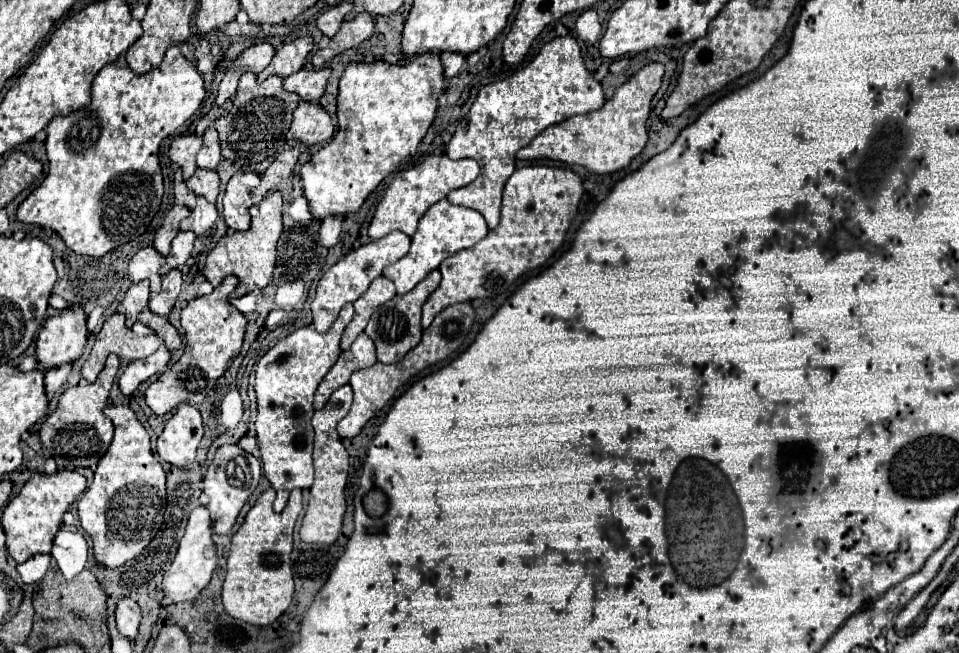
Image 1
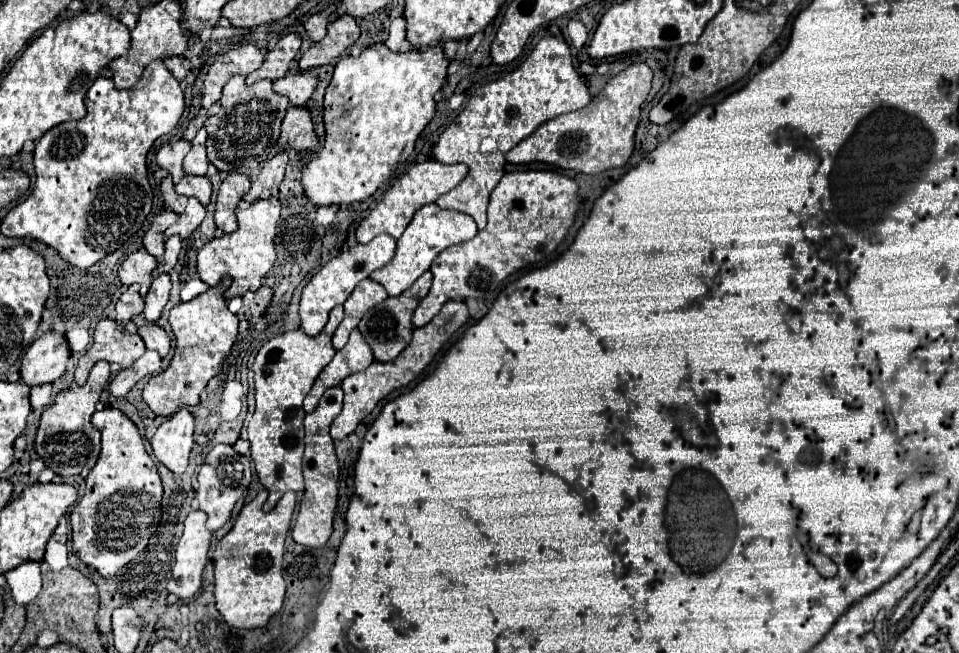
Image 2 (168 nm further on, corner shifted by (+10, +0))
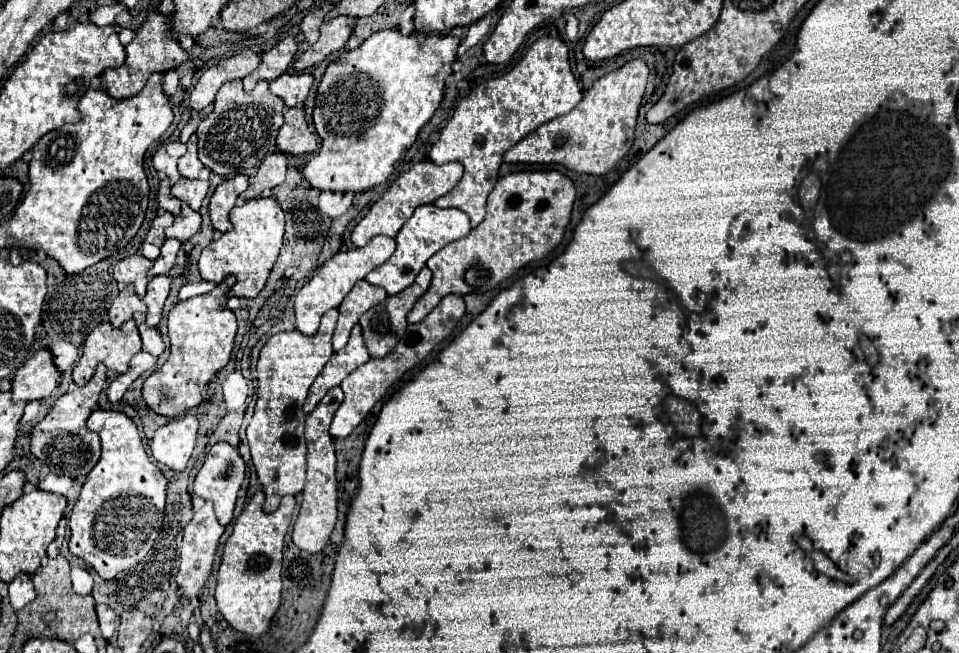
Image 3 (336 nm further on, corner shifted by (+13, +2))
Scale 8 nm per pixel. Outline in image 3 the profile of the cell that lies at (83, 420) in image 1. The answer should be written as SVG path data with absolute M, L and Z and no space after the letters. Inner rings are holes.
M99 364L95 376L83 388L77 388L75 392L65 392L55 402L51 412L39 424L35 424L31 432L31 454L37 460L41 460L45 466L49 466L53 474L69 476L69 478L85 478L91 472L91 468L97 464L101 452L99 434L91 432L85 426L85 422L93 412L93 408L97 406L97 396L103 390L105 382L107 382L107 368Z

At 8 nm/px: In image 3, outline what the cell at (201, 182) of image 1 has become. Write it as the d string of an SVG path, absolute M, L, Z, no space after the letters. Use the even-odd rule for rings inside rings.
M179 178L179 182L171 188L171 194L183 202L187 202L193 210L201 208L203 198L207 196L207 188L209 182L207 180L187 180L187 178Z

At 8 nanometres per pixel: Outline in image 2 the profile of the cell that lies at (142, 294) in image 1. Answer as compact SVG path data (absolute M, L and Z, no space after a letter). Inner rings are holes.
M132 284L132 286L128 286L124 292L122 292L122 296L120 296L120 300L116 302L116 322L118 322L118 326L122 328L132 316L136 316L136 314L140 314L142 310L144 310L144 300L142 300L142 296L138 294L138 284Z

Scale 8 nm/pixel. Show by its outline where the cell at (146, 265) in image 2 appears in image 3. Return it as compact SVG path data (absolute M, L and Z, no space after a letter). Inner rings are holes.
M133 254L133 256L127 256L123 258L121 262L115 264L113 268L113 276L119 284L133 284L137 294L143 296L145 294L145 286L149 282L147 278L147 270L153 266L151 260L139 256L139 254Z

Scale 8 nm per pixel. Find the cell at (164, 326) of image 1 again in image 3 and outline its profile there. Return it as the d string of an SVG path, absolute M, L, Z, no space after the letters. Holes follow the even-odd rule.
M135 314L133 320L137 322L137 328L139 328L139 334L141 334L141 340L143 340L143 350L153 354L153 356L159 356L163 350L165 350L165 344L161 340L161 334L157 328L151 328L145 324L145 316L143 314Z

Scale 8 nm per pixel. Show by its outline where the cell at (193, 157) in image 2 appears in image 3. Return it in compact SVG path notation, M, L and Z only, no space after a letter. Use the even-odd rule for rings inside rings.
M193 134L187 142L187 152L185 156L179 160L179 172L181 176L185 178L197 178L199 176L199 170L203 168L201 160L197 158L197 136Z

